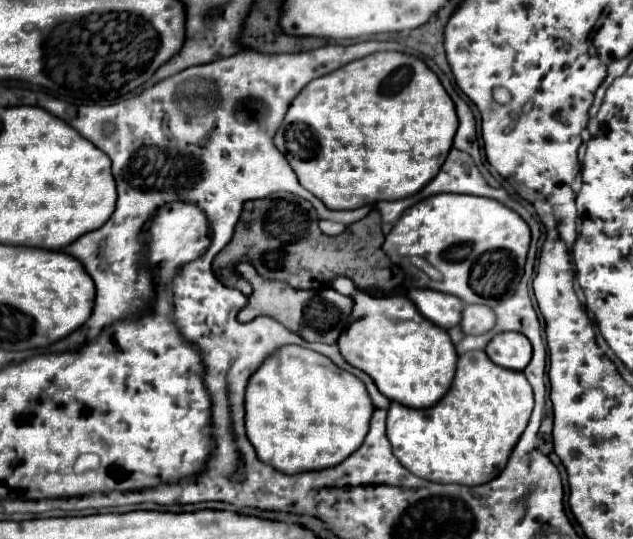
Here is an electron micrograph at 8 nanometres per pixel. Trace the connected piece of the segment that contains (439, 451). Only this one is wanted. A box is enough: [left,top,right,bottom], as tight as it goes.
[387,350,533,486]

